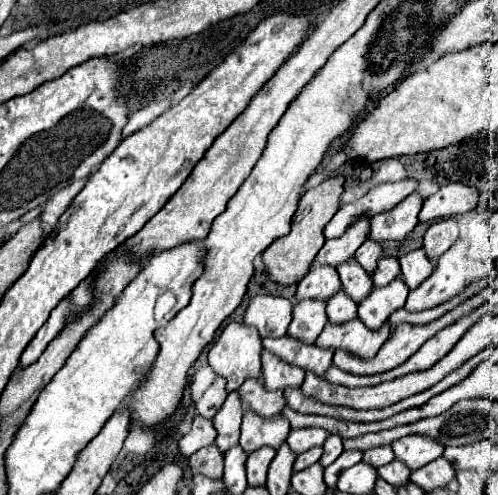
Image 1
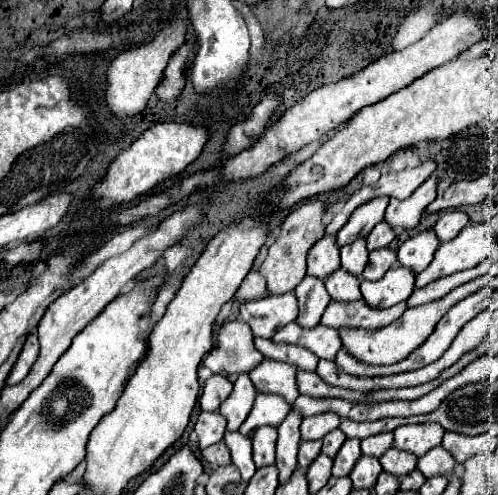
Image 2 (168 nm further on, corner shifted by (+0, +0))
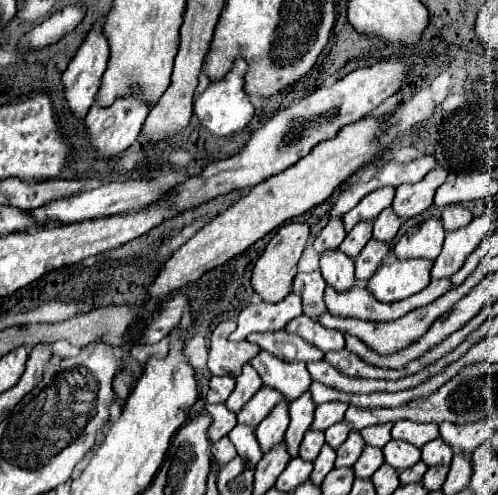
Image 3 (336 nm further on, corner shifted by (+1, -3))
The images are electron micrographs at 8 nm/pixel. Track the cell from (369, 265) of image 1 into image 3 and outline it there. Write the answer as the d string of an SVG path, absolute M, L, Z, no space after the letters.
M385 208L377 218L375 218L375 226L373 226L373 238L375 240L383 240L389 242L395 238L395 234L399 232L401 226L401 218L395 216L393 208Z

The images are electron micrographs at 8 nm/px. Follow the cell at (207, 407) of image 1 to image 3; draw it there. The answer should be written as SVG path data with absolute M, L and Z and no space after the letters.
M213 376L209 382L209 394L207 394L207 404L215 402L225 402L229 394L235 388L235 380L231 376Z

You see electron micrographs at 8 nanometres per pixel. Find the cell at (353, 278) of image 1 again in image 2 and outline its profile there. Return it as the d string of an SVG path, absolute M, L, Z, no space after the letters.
M358 239L346 247L340 249L342 267L352 273L354 277L360 277L364 271L364 265L368 263L368 251L366 251L366 239Z

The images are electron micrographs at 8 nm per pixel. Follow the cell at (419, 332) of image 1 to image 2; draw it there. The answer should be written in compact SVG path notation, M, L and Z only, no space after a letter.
M482 277L456 287L446 297L442 297L434 303L426 303L426 305L418 305L414 309L406 309L402 317L398 317L392 325L386 325L384 329L370 331L370 333L362 331L362 329L340 329L342 347L348 349L348 353L352 353L352 357L356 357L358 361L364 361L366 365L392 365L392 363L398 363L400 359L406 359L414 349L418 349L428 339L428 335L434 331L436 323L442 319L442 315L452 305L456 305L464 297L476 293L478 289L482 289Z

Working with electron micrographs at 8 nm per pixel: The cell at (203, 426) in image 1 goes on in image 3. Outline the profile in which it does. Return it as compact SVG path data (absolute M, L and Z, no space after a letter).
M209 404L205 406L207 412L211 414L213 422L211 422L211 428L209 428L209 436L211 436L211 442L217 442L221 440L223 436L227 436L231 432L231 428L237 426L237 416L235 412L231 412L225 404Z

